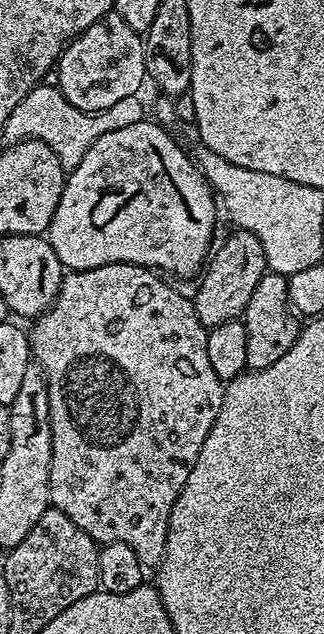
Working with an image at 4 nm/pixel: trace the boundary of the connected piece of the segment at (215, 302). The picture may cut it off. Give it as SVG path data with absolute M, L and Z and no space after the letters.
M243 229L233 232L221 247L219 244L215 248L214 254L207 260L198 279L200 284L196 287L196 295L191 296L194 309L198 313L198 321L202 321L205 329L217 327L231 319L240 319L254 289L258 286L258 281L262 281L262 277L268 271L262 241L254 233Z

